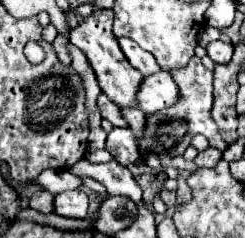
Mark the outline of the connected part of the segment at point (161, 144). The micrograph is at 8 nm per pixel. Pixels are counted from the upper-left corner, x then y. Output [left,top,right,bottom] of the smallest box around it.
[139,56,229,158]

